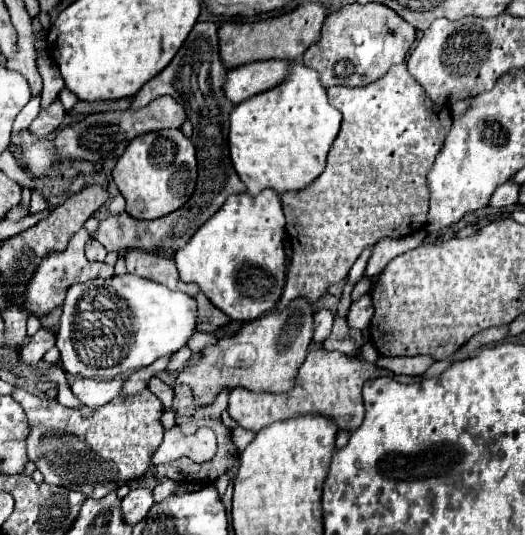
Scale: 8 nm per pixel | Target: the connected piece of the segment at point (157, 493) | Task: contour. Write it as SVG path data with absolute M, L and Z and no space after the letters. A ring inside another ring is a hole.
M165 479L165 481L161 481L161 483L153 489L153 497L155 497L155 501L163 501L163 499L169 497L171 493L175 493L177 487L179 487L179 481L173 481L173 479Z

